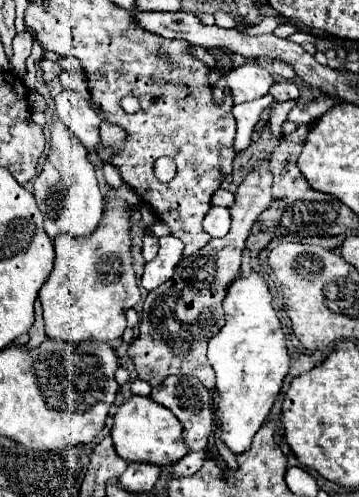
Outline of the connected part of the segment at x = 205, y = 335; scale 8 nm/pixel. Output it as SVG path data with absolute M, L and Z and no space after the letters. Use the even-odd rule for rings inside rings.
M197 250L191 258L179 262L187 266L179 268L171 280L149 292L143 302L139 336L127 350L141 380L159 386L167 376L193 376L205 388L215 388L215 372L207 362L207 342L223 328L221 304L231 282L239 278L241 254L243 250ZM207 264L215 264L215 272Z

